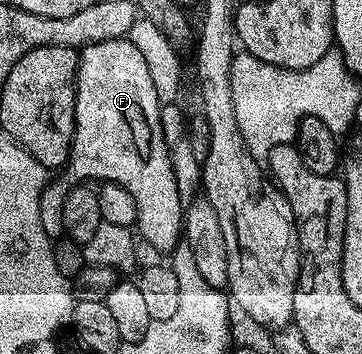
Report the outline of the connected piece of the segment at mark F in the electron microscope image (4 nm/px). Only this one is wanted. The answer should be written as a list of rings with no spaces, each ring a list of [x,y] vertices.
[[[128,37],[91,42],[79,50],[79,71],[75,77],[75,131],[71,141],[71,156],[67,159],[63,172],[67,174],[60,176],[60,183],[48,181],[41,190],[44,199],[55,199],[55,211],[52,214],[50,211],[49,214],[48,231],[53,242],[64,237],[65,188],[91,180],[87,178],[99,178],[103,182],[121,184],[121,188],[129,188],[129,192],[133,192],[133,200],[137,200],[138,233],[141,238],[143,233],[144,240],[153,249],[171,250],[178,242],[180,245],[185,201],[179,195],[179,182],[175,179],[175,166],[171,163],[172,151],[161,132],[159,108],[157,91],[152,77],[149,76],[148,65],[145,64],[140,49]]]

